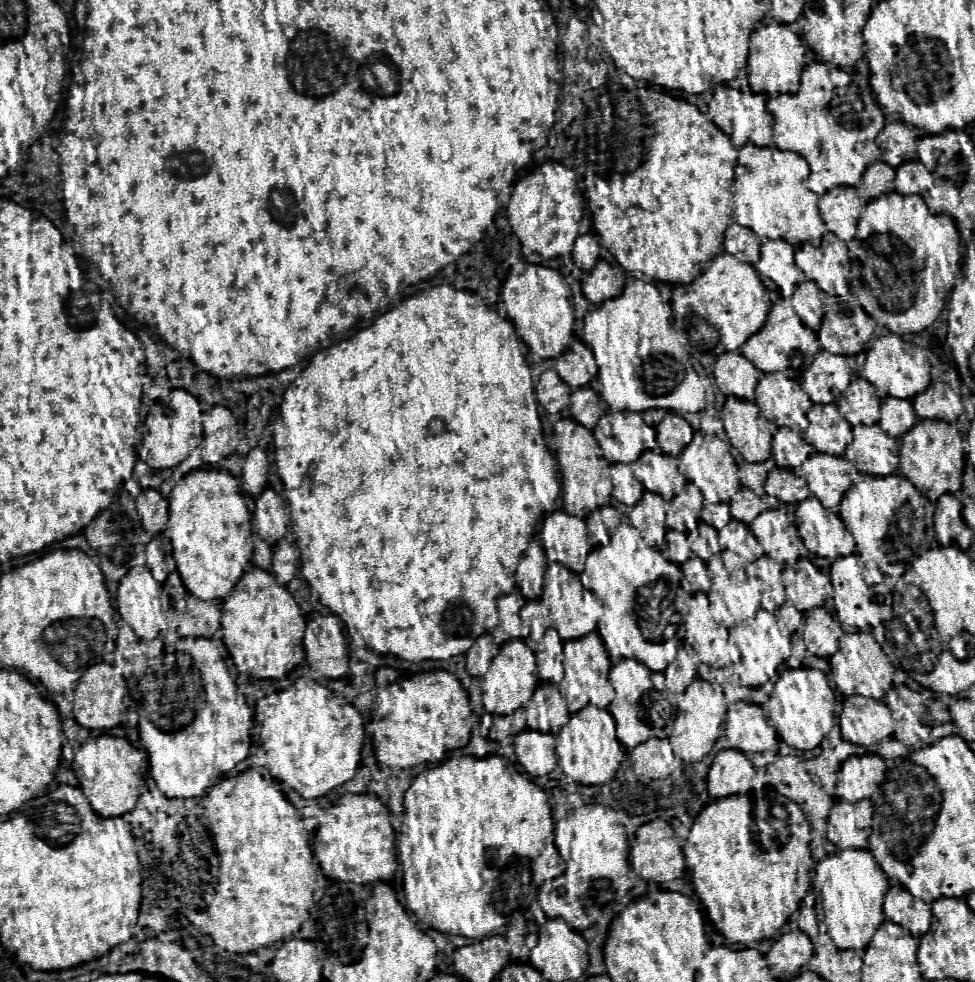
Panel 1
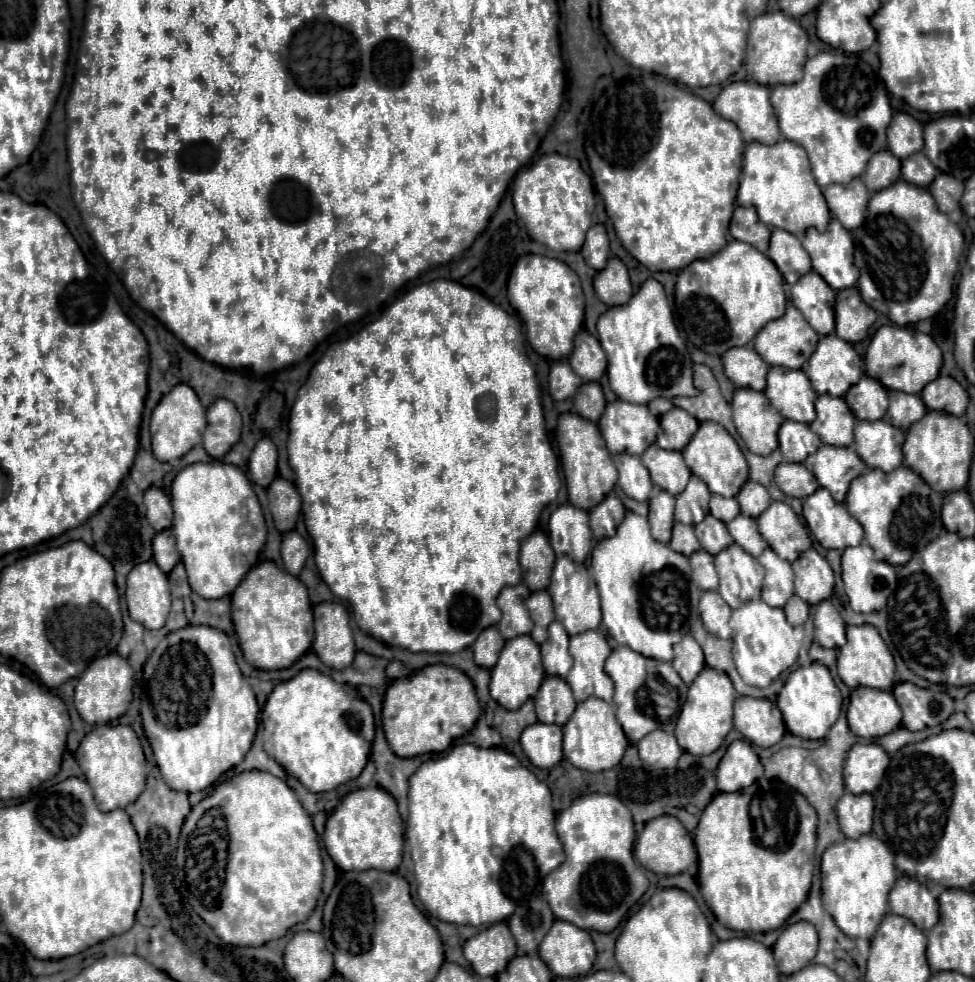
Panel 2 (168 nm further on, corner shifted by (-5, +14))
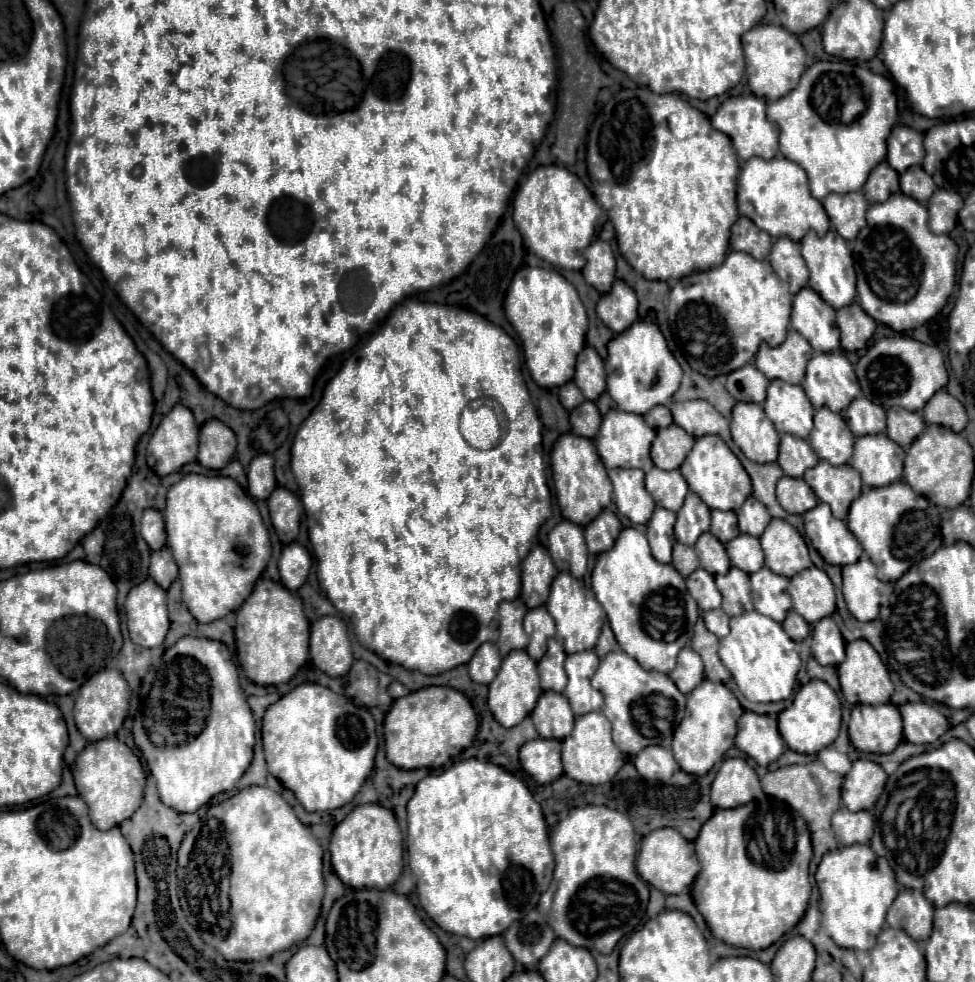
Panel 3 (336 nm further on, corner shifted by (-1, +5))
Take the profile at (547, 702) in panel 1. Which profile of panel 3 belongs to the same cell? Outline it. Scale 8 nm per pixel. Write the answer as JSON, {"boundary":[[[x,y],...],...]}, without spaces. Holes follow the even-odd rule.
{"boundary":[[[544,692],[530,718],[542,738],[564,740],[574,726],[574,714],[568,706],[568,698],[558,692]]]}

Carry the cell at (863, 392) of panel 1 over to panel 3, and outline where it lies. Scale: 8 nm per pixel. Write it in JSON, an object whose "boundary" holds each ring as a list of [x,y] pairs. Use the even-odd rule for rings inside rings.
{"boundary":[[[856,398],[844,412],[854,436],[860,434],[884,434],[886,432],[886,412],[882,406],[868,402],[868,398]]]}

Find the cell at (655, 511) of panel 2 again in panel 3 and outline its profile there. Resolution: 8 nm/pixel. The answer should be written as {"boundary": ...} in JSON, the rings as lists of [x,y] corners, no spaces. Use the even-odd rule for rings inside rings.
{"boundary":[[[656,508],[652,514],[652,520],[648,522],[648,530],[646,530],[652,556],[664,564],[672,562],[672,546],[676,542],[674,522],[676,522],[676,514],[664,508]]]}

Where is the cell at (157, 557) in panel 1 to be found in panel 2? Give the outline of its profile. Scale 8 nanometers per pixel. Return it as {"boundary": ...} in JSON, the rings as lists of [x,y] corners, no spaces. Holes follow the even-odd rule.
{"boundary":[[[164,529],[164,531],[156,533],[152,545],[154,545],[154,561],[156,561],[156,565],[160,565],[160,569],[164,573],[170,573],[172,567],[180,561],[180,553],[176,549],[176,541],[172,537],[172,531]]]}

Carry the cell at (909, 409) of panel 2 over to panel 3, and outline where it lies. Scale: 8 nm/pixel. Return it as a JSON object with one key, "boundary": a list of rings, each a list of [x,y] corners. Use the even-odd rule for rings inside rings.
{"boundary":[[[894,406],[888,410],[888,438],[892,438],[896,444],[908,448],[926,428],[926,422],[920,412],[900,410],[900,406]]]}

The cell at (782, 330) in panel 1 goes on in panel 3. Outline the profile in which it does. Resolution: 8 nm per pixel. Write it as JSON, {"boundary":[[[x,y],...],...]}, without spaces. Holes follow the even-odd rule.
{"boundary":[[[790,330],[788,338],[780,346],[770,348],[768,344],[762,344],[756,354],[754,366],[768,380],[778,378],[788,384],[800,384],[804,380],[804,370],[812,354],[814,350],[808,340],[796,330]]]}

